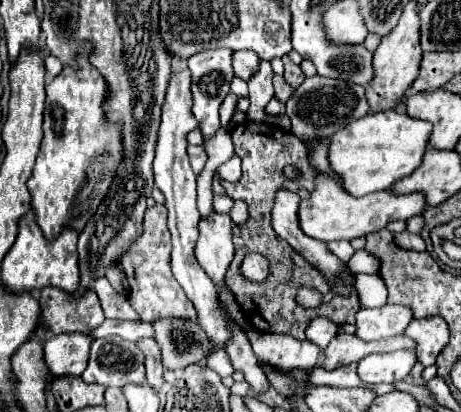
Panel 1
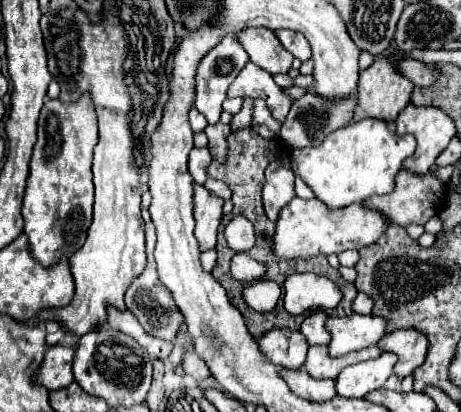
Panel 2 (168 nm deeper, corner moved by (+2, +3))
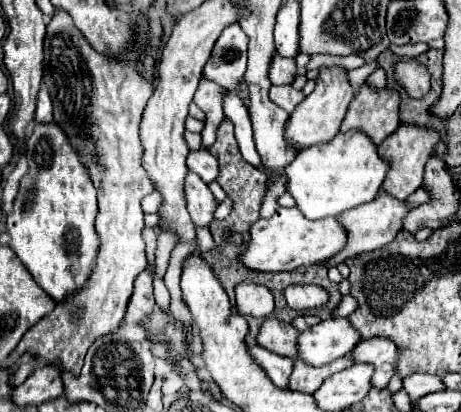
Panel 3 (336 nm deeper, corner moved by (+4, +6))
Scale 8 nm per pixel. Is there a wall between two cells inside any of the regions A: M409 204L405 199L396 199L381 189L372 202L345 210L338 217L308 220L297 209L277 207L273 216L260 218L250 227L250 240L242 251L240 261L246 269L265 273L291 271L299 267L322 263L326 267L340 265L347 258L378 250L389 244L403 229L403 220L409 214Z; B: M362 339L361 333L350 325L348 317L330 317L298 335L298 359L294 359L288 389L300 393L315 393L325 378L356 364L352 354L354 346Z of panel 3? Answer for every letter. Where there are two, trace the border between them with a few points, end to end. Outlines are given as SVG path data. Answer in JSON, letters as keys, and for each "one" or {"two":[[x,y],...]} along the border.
{"A":{"two":[[338,217],[337,220],[345,231],[345,244],[336,254],[323,263]]},"B":{"two":[[351,353],[317,366],[307,364],[298,358]]}}

